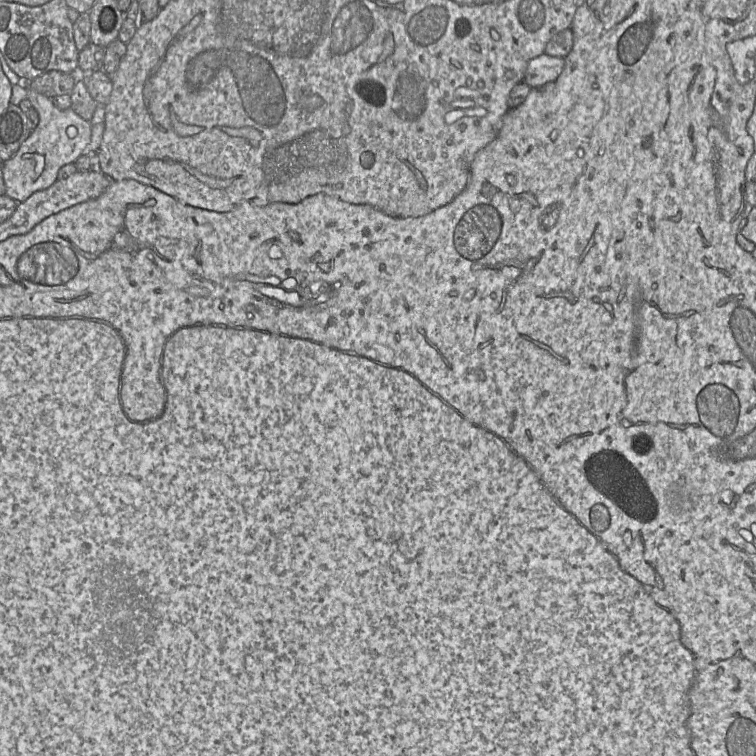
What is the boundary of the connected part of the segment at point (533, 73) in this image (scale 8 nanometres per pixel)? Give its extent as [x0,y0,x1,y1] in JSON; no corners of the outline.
[523,53,564,88]

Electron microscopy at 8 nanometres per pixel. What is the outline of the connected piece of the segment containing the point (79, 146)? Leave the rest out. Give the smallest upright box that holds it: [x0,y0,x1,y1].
[3,88,92,203]

